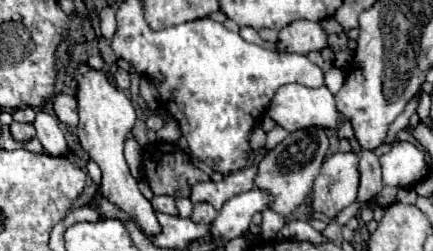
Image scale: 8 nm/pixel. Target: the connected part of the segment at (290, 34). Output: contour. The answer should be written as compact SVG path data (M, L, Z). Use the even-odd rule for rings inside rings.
M296 20L290 28L280 30L278 46L284 52L298 52L308 54L312 50L324 50L328 46L328 34L320 26L320 22L310 20Z

